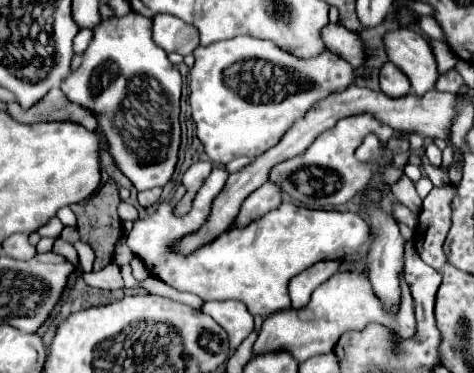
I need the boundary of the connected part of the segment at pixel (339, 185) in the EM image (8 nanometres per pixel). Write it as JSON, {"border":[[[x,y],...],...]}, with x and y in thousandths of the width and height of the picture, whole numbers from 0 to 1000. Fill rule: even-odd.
{"border":[[[745,308],[745,314],[719,319],[703,346],[681,351],[648,394],[648,405],[572,448],[568,485],[576,496],[584,496],[622,544],[631,544],[639,555],[652,555],[652,560],[690,560],[690,555],[703,555],[703,550],[732,544],[783,480],[778,442],[757,437],[745,416],[774,357],[791,357],[804,378],[816,383],[821,367],[829,362],[829,346],[800,330],[783,308]]]}

